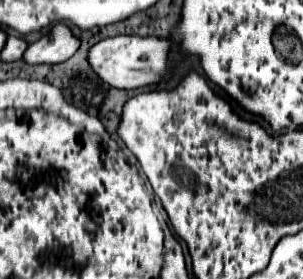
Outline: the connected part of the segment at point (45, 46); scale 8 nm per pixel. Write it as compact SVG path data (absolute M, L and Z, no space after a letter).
M57 22L45 32L37 42L33 42L23 60L27 64L59 64L71 58L79 48L79 38L71 32L69 26Z

